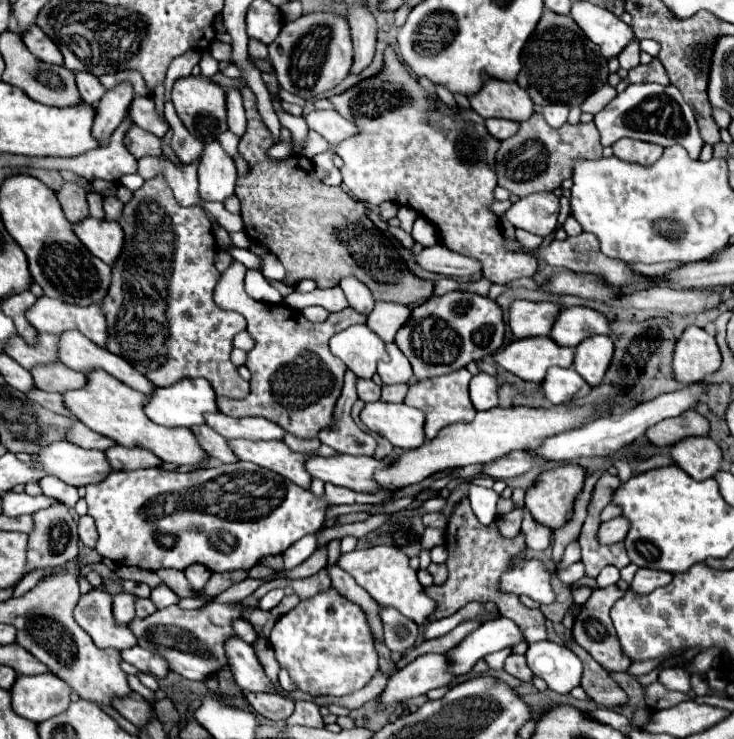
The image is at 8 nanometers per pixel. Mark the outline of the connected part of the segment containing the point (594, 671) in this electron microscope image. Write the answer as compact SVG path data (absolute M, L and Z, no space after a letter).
M575 641L569 647L571 647L571 651L575 651L575 655L583 663L581 687L585 689L589 699L593 699L601 707L613 707L613 705L627 703L625 691L619 689L619 685L609 677L609 673L603 671L601 665L595 663L593 657L583 647L579 647Z

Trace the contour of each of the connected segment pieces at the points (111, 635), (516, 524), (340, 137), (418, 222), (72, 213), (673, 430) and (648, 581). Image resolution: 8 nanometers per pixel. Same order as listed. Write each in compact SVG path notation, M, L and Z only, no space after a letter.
M91 589L77 601L73 617L77 625L81 625L81 629L91 635L97 647L113 647L121 651L135 645L137 641L127 625L115 625L111 619L111 601L113 597L107 591Z
M523 507L521 509L513 509L511 513L507 515L501 515L497 517L497 523L499 523L499 531L503 537L515 537L521 529L521 521L523 521Z
M315 109L309 115L305 115L305 119L307 119L309 129L321 133L331 145L337 145L357 133L357 129L355 129L355 125L351 125L351 121L339 117L339 113L331 111L331 109L329 111Z
M417 217L417 219L415 219L415 225L413 225L413 239L415 239L417 243L425 245L425 247L431 247L431 245L439 243L435 227L433 227L427 219L423 219L423 217Z
M65 183L61 187L61 191L57 191L57 199L65 211L65 217L71 223L77 223L77 221L83 221L89 217L89 207L87 207L83 187L79 187L75 183Z
M689 409L687 413L671 419L663 419L651 429L647 429L645 437L659 449L673 447L681 439L687 437L707 437L709 435L709 421L699 415L695 409Z
M639 569L635 573L635 579L631 583L631 589L635 593L641 593L641 595L647 595L651 593L653 589L657 587L663 587L667 583L671 583L673 575L667 573L667 571L655 571L655 569Z

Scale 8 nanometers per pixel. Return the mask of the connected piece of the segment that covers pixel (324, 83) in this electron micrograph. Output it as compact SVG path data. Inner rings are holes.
M311 11L295 21L283 23L281 33L269 45L269 61L275 67L279 85L303 99L313 99L333 89L353 65L349 23L335 11Z

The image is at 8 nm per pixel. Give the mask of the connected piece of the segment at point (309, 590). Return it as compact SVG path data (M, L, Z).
M321 569L317 575L313 577L307 577L307 579L291 579L289 585L295 589L295 593L301 597L301 599L307 599L323 589L329 589L331 587L331 579L327 577L327 571Z

